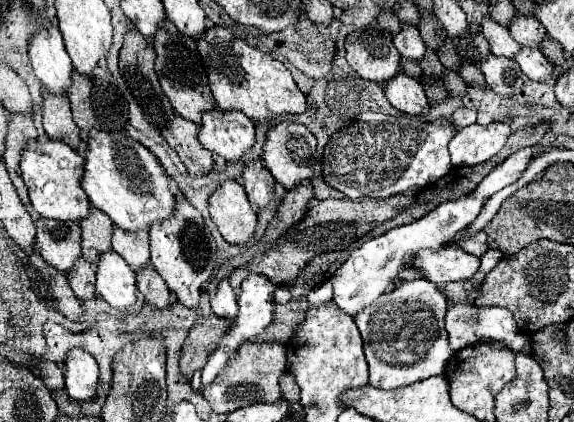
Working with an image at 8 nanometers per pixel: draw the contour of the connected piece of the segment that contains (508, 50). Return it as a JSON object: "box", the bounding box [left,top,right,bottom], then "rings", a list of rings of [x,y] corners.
{"box":[481,20,521,60],"rings":[[[485,20],[481,28],[483,28],[485,38],[489,40],[489,46],[491,46],[491,52],[493,54],[503,56],[503,58],[509,58],[509,60],[515,58],[515,54],[521,48],[521,44],[517,44],[511,38],[511,34],[509,34],[507,28],[503,28],[501,24],[497,24],[495,20],[489,20],[489,22]]]}

